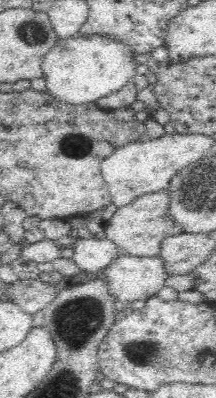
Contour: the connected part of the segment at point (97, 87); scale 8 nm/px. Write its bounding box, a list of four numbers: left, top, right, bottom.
[42,36,137,104]

